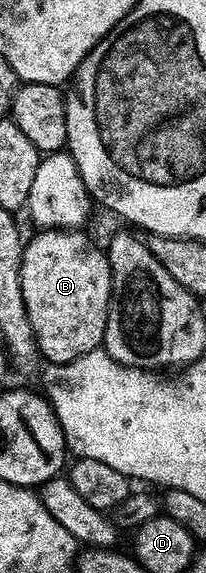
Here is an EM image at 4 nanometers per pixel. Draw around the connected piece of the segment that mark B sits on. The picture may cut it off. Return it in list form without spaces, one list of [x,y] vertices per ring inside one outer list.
[[[81,229],[38,230],[37,236],[25,243],[25,252],[21,255],[23,305],[37,338],[38,352],[51,363],[70,363],[75,357],[83,357],[83,353],[98,350],[105,337],[109,303],[113,300],[111,265],[106,248],[85,233]]]

